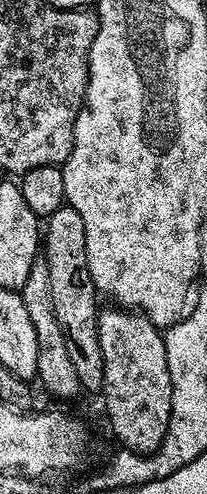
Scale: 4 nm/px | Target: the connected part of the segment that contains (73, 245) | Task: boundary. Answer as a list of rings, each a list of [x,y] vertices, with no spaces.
[[[60,207],[44,220],[43,257],[51,273],[51,299],[55,301],[55,317],[67,341],[67,354],[79,373],[82,388],[86,392],[100,392],[105,386],[105,366],[97,328],[99,292],[87,265],[87,229],[83,229],[83,217],[73,207]]]

